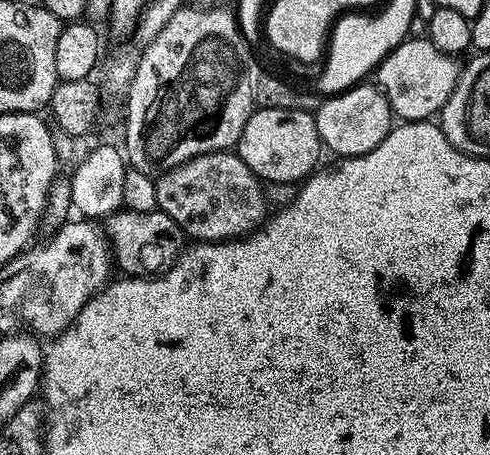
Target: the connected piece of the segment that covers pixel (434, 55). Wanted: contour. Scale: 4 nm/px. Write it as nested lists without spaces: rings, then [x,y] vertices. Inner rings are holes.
[[[428,37],[404,39],[380,61],[374,71],[375,85],[386,96],[393,115],[405,122],[422,122],[439,115],[460,79],[461,63],[438,48]]]

